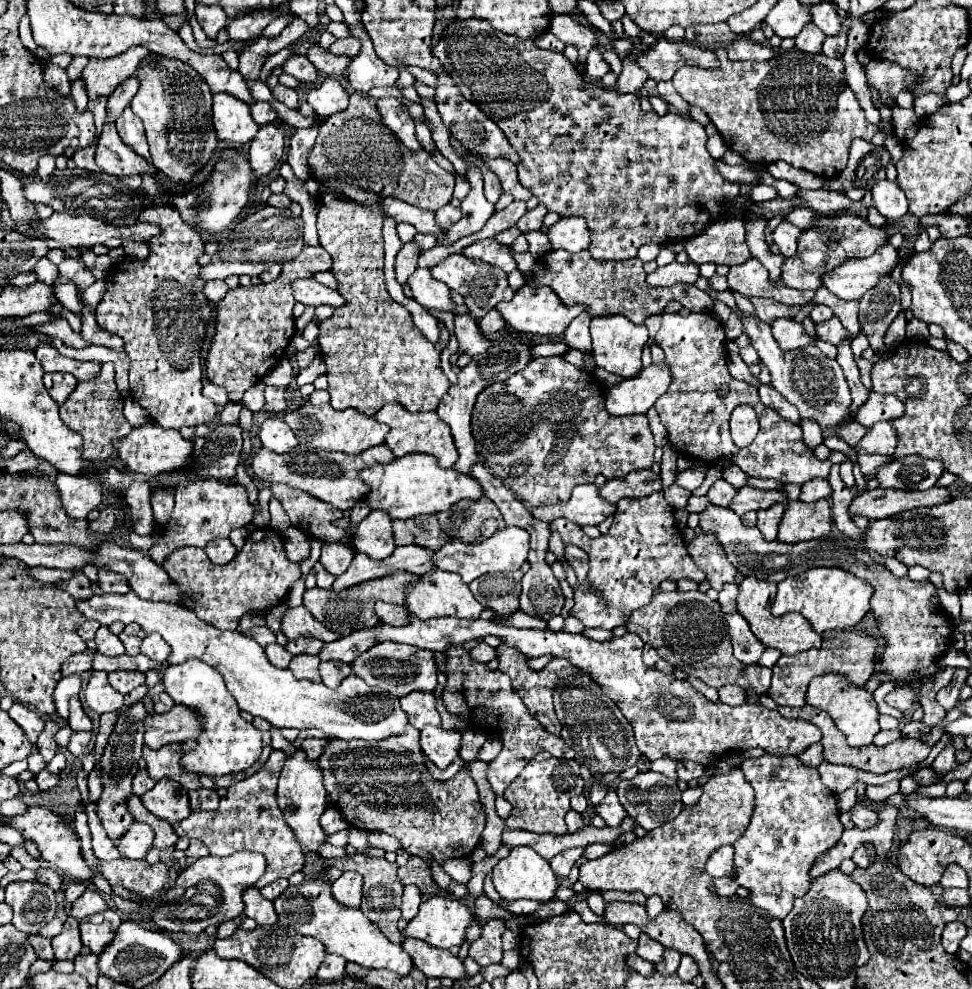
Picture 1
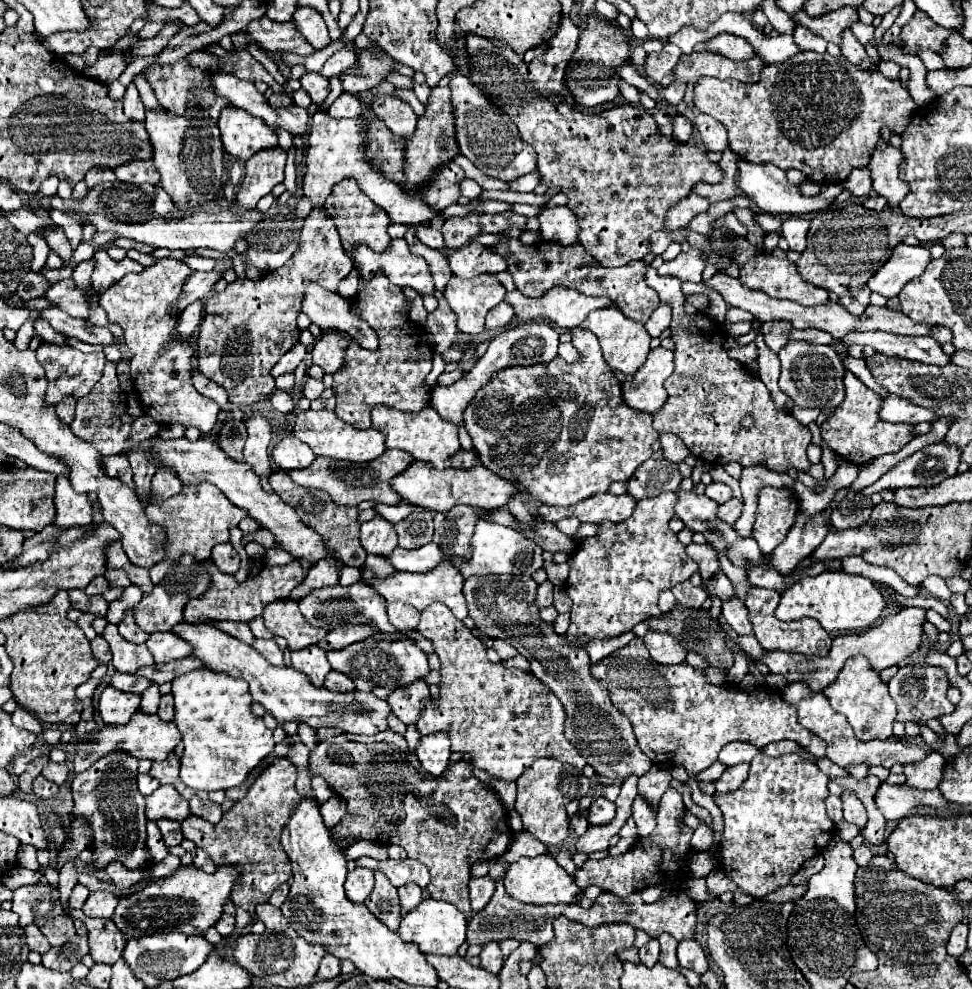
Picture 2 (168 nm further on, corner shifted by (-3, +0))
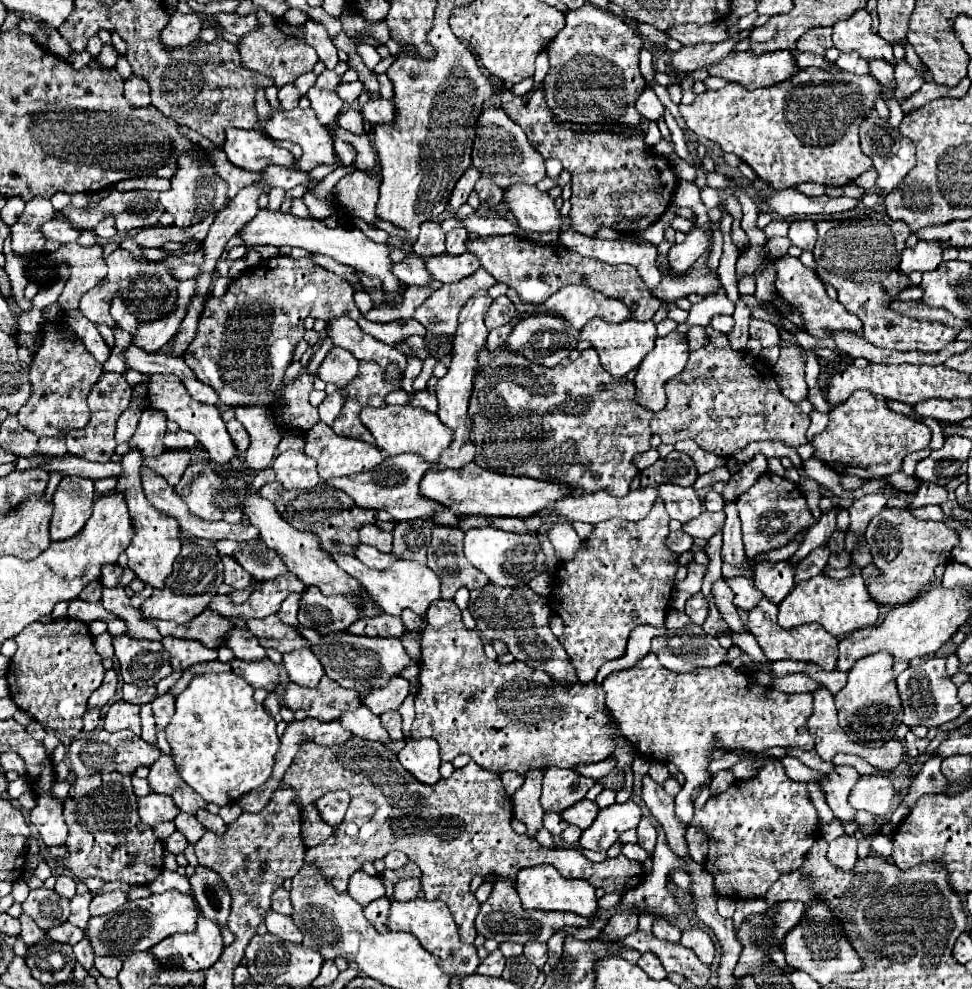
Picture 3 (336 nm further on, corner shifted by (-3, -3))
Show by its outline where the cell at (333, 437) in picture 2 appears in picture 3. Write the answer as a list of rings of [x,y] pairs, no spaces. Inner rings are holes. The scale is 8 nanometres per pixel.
[[[318,422],[314,428],[310,428],[310,432],[306,432],[304,452],[318,462],[318,474],[322,480],[368,472],[384,460],[384,454],[376,446],[366,444],[362,440],[350,440],[350,438],[336,436],[336,432],[330,426],[326,426],[324,422]]]

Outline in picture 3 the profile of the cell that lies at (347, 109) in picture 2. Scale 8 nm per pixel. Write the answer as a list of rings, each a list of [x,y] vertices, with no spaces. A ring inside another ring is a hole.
[[[346,110],[342,116],[338,116],[338,124],[340,124],[344,130],[352,132],[352,134],[362,134],[362,130],[364,130],[364,120],[362,120],[362,116],[360,116],[358,112],[354,112],[354,110]]]

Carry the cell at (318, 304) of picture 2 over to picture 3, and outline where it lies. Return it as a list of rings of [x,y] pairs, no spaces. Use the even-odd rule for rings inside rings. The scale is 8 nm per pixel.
[[[338,318],[330,322],[330,336],[336,346],[346,348],[360,362],[376,362],[384,372],[390,364],[396,364],[400,370],[400,380],[408,366],[408,356],[394,346],[388,346],[374,336],[368,336],[352,318]]]

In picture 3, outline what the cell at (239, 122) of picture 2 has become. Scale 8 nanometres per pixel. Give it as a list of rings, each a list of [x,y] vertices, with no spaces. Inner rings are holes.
[[[230,130],[226,132],[226,142],[224,142],[224,152],[228,160],[244,170],[266,170],[272,164],[292,168],[294,166],[294,156],[278,148],[274,140],[264,136],[264,132],[254,130],[254,132],[244,132],[244,130]]]

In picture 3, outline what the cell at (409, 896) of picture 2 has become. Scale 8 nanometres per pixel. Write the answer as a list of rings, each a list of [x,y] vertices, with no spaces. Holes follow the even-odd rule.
[[[408,878],[408,880],[400,880],[394,884],[394,900],[398,902],[408,902],[414,900],[420,894],[420,880],[416,878]]]

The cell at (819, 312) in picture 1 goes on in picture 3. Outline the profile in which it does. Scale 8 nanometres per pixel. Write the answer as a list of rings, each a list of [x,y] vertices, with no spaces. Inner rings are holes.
[[[782,342],[782,352],[780,352],[780,360],[776,362],[776,366],[772,368],[778,380],[778,386],[782,390],[782,394],[798,404],[802,400],[806,400],[808,396],[808,386],[804,380],[804,358],[800,348],[792,346],[790,342]]]

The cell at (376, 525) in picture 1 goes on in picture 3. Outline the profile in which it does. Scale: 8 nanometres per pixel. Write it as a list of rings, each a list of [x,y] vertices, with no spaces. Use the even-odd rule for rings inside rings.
[[[368,524],[360,528],[360,540],[368,546],[378,548],[380,552],[392,552],[392,534],[380,530],[376,524]]]

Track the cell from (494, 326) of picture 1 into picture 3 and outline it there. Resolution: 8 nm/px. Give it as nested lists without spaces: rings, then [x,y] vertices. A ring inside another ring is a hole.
[[[500,296],[490,304],[490,308],[484,316],[484,322],[492,330],[492,328],[498,328],[498,326],[510,324],[514,320],[514,316],[516,316],[514,304],[508,300],[508,296]]]

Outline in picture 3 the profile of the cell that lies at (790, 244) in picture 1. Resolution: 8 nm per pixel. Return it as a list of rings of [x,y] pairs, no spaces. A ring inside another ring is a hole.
[[[794,220],[788,232],[794,246],[802,250],[812,250],[816,244],[816,222],[814,220]]]

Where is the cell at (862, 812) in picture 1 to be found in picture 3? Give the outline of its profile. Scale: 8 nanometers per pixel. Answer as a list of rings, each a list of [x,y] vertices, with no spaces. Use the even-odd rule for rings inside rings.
[[[836,766],[834,772],[822,776],[824,784],[820,786],[820,790],[826,796],[826,802],[834,812],[834,818],[850,820],[850,822],[854,820],[856,810],[850,808],[848,794],[850,794],[850,788],[856,784],[858,776],[860,774],[852,766]]]

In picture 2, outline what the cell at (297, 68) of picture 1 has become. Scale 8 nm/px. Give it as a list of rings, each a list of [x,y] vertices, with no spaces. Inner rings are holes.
[[[308,71],[308,73],[302,75],[300,83],[302,83],[302,89],[310,93],[314,105],[320,105],[328,97],[328,93],[330,93],[330,83],[328,83],[328,79],[322,73]]]

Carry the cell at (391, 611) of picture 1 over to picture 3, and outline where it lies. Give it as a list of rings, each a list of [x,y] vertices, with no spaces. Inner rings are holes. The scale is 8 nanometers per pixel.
[[[404,610],[400,618],[402,618],[402,622],[406,624],[406,630],[408,630],[408,632],[412,632],[412,630],[418,630],[418,628],[420,628],[420,624],[422,624],[422,618],[420,618],[418,614],[410,612],[410,610]]]

